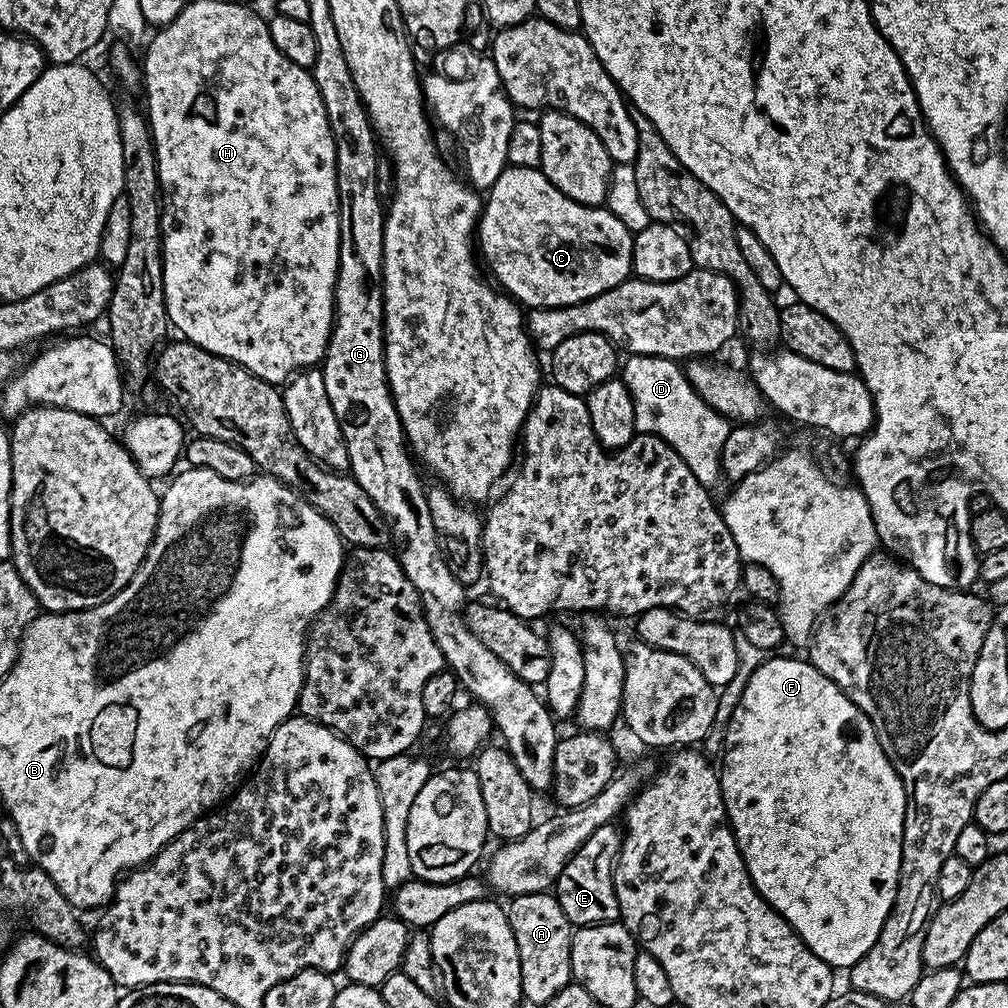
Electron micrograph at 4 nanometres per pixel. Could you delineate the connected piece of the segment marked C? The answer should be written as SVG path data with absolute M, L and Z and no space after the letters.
M511 166L504 168L502 174L498 174L498 182L494 182L494 186L487 189L486 199L483 201L478 221L478 252L486 268L486 263L488 263L488 268L492 271L493 277L491 276L491 279L503 291L507 292L517 304L528 310L561 308L562 306L577 304L583 300L594 298L606 290L618 286L623 280L629 279L633 275L632 238L633 233L629 232L628 228L607 207L579 204L570 198L566 198L566 194L562 194L562 190L558 190L558 186L550 183L539 168L513 168Z

